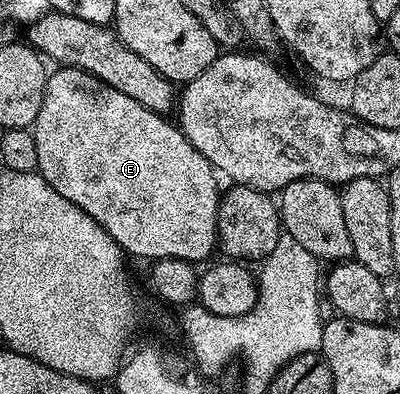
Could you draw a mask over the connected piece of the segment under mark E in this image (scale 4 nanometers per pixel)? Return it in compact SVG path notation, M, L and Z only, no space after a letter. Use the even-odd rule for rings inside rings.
M63 67L53 71L48 73L43 106L39 106L39 118L35 118L31 129L38 154L36 171L67 202L75 202L79 210L95 218L122 253L142 256L146 262L167 258L208 261L219 244L217 211L222 198L217 192L219 176L213 165L187 142L176 123L165 121L162 113L147 110L135 98L119 94L115 86L107 86L89 72Z

